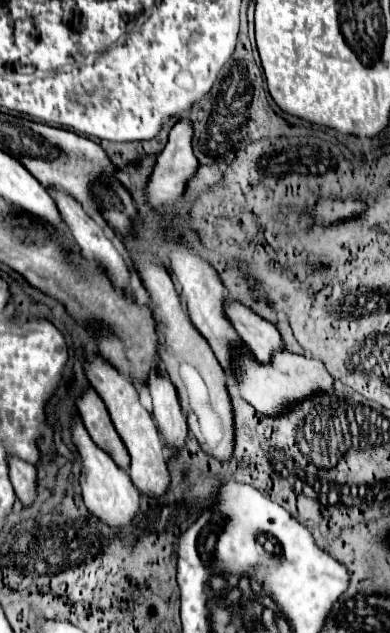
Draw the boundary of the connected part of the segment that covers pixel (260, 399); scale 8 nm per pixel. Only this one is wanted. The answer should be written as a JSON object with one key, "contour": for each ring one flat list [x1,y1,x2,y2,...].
{"contour":[[282,351,282,353,276,353,274,355,274,361,270,365,262,365,260,361,250,361,250,373,246,373,246,385,238,385,238,381,230,381,228,377,228,385,234,385,238,387,238,391,244,395,244,399,258,411,262,413,264,417,272,417,272,419,278,419,286,413,292,411,294,405,298,405,300,401,308,399,308,397,314,397,314,395,324,395,324,393,334,393,334,379,330,377,330,373,326,373,324,365,320,361,314,361,314,359,306,359,302,355,294,355,290,351]]}

